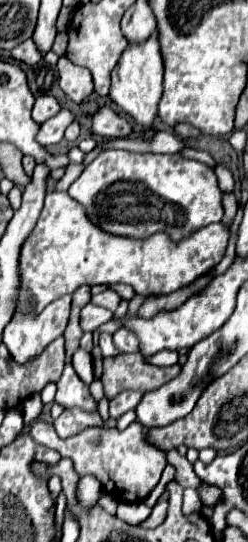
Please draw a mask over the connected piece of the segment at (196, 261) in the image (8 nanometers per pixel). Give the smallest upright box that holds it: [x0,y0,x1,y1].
[17,192,231,308]

